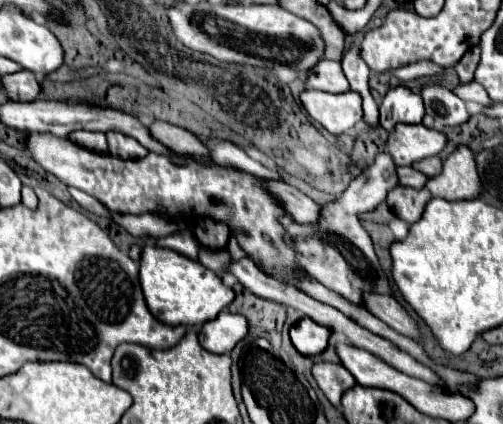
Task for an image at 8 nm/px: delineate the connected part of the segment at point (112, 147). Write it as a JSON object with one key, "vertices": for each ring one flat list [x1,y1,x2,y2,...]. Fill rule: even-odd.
{"vertices":[[108,131,106,133,108,139,108,153,120,159,140,159,144,157,148,151,132,137,116,133,116,131]]}

